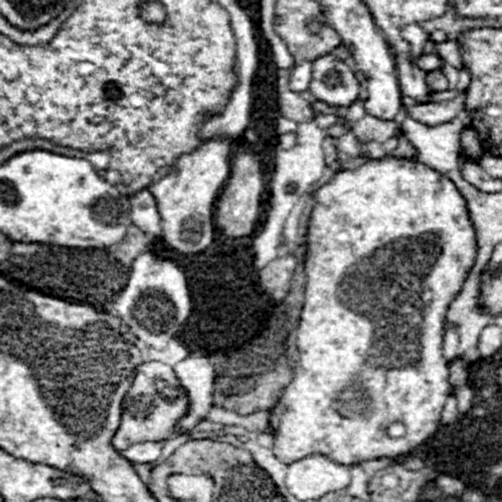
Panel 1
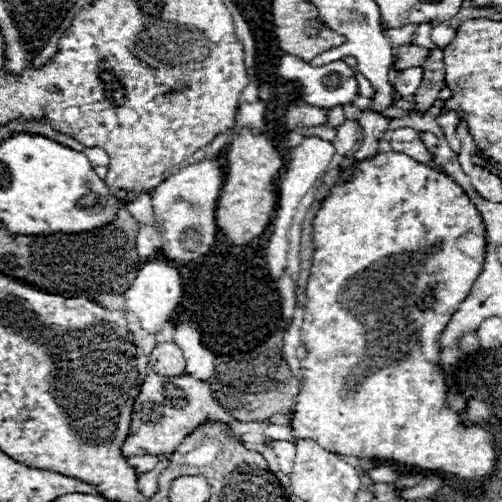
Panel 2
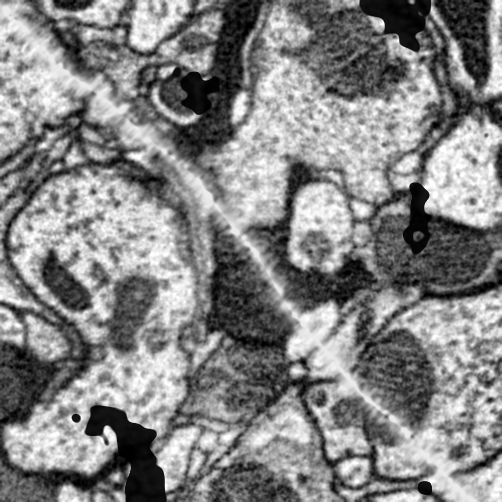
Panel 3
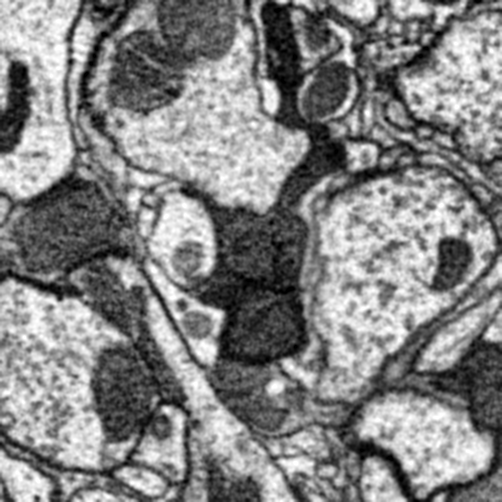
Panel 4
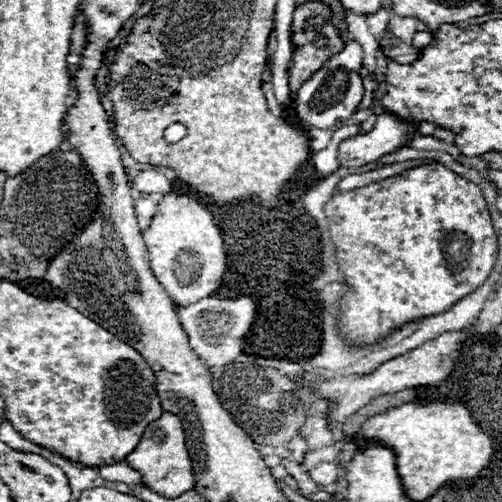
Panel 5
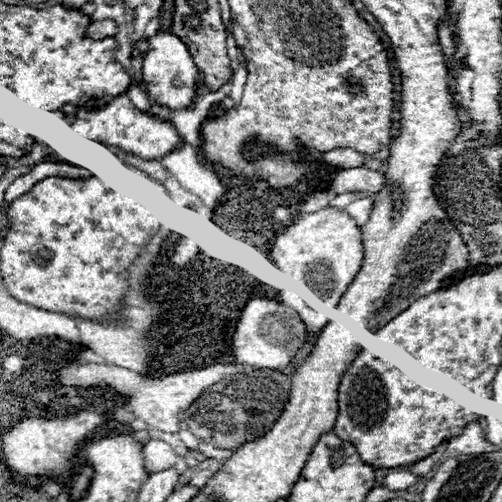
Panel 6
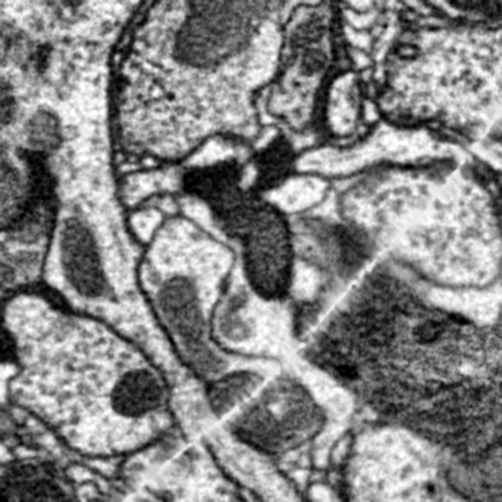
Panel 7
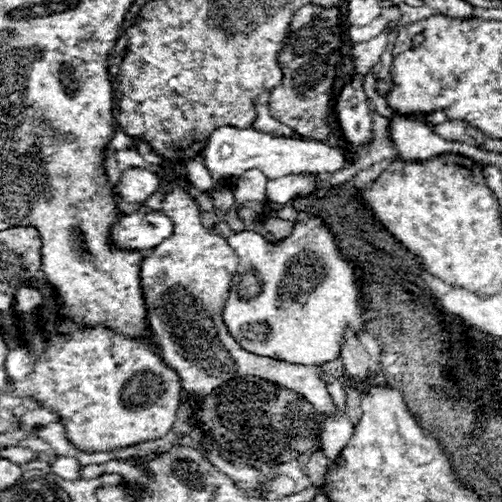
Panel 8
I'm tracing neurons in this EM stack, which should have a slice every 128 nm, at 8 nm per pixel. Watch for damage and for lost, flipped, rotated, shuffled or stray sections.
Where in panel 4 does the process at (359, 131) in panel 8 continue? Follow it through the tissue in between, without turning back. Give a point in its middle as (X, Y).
(328, 93)

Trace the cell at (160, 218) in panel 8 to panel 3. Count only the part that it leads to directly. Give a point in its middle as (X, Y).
(362, 233)

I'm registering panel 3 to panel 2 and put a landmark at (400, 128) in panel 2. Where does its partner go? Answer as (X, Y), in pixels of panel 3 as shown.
(96, 129)

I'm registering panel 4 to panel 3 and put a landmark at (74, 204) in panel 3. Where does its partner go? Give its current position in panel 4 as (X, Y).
(421, 201)

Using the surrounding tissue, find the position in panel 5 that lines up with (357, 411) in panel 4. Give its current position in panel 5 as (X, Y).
(351, 414)

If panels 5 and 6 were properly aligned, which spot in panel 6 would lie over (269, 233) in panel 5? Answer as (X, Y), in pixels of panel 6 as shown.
(237, 228)

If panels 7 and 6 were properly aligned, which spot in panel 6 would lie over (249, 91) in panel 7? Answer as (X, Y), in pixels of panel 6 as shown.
(254, 73)

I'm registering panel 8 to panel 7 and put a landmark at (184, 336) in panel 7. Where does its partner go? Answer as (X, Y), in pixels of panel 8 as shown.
(188, 329)

